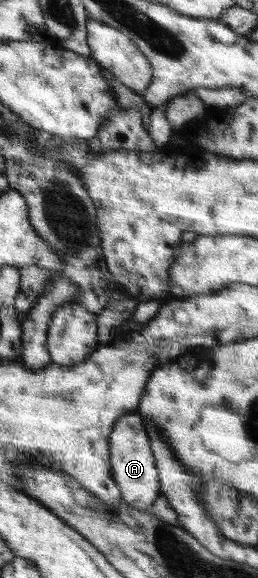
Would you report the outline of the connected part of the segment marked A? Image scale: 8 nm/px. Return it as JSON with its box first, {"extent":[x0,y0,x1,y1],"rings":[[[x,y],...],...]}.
{"extent":[109,412,160,510],"rings":[[[137,412],[117,420],[109,436],[109,449],[113,479],[120,489],[122,501],[135,509],[149,510],[160,496],[159,474],[144,421]]]}

